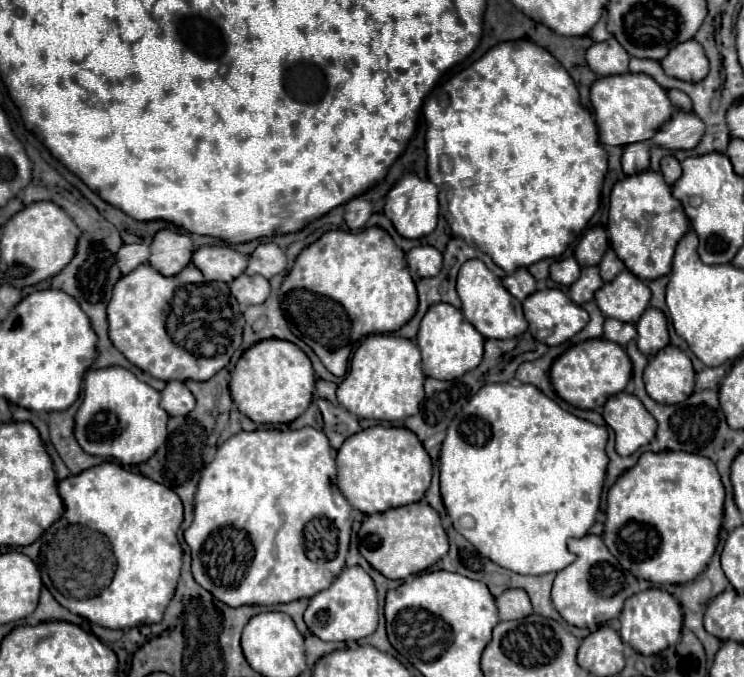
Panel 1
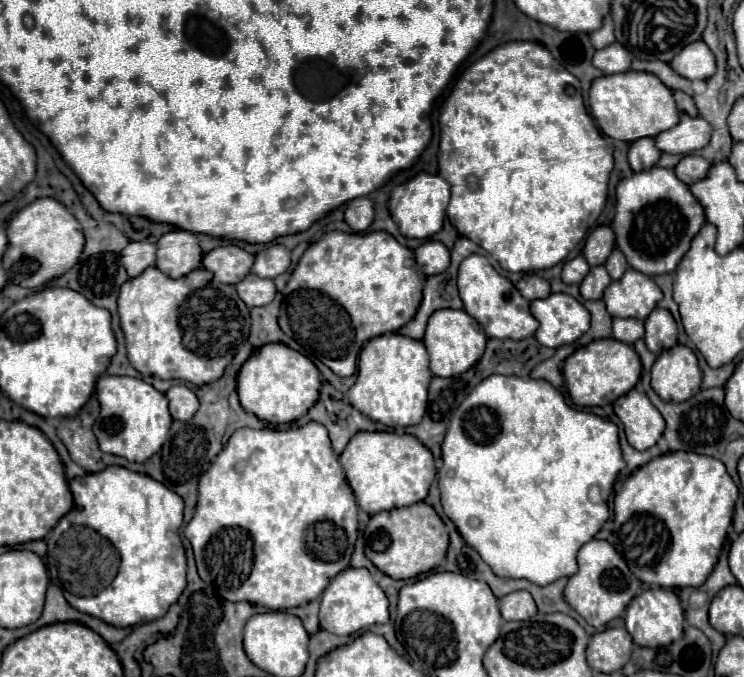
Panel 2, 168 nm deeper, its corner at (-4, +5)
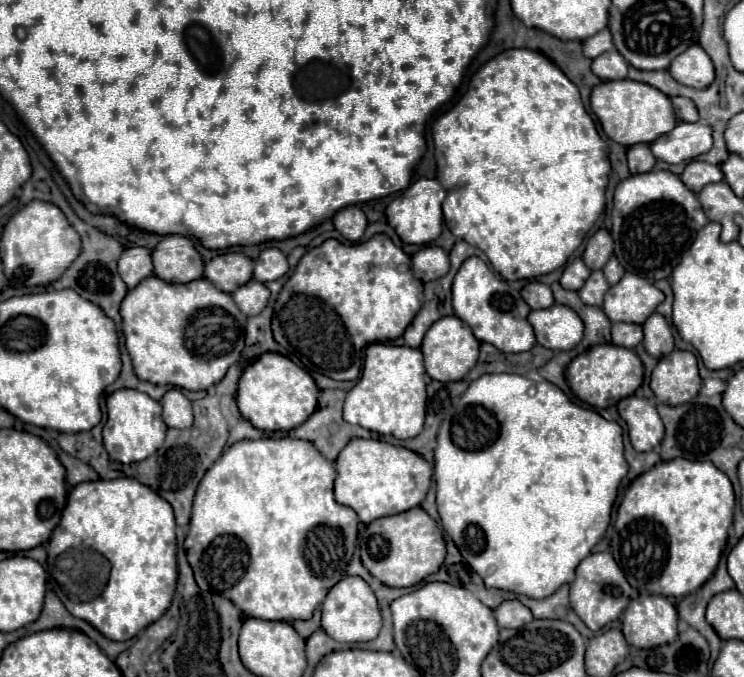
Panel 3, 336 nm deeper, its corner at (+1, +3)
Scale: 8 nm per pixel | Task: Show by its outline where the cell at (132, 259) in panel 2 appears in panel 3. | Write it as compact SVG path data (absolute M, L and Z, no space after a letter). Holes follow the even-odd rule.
M126 248L118 260L118 272L128 288L134 288L140 280L152 274L152 256L148 248Z

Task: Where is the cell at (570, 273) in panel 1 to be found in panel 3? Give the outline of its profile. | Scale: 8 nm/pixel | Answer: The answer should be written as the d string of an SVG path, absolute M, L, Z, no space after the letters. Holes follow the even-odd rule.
M576 258L564 268L564 272L560 276L560 284L566 290L580 290L580 286L586 282L588 274L590 274L590 270L584 266L582 258Z

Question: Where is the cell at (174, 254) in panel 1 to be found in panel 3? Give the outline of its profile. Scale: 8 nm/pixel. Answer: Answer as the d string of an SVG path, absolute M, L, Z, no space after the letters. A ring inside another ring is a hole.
M164 236L152 252L154 274L166 282L190 282L202 276L204 262L188 236Z

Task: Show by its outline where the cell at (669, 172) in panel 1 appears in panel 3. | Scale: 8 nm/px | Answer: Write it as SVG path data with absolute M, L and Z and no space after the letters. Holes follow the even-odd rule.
M694 160L690 162L684 172L680 174L680 180L694 192L698 194L706 184L710 182L720 182L724 176L722 176L722 170L710 162L700 162L700 160Z

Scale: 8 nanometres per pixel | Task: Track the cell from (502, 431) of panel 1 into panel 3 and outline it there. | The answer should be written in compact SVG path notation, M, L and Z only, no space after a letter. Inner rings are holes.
M484 374L478 380L474 380L468 386L468 390L460 396L450 426L442 430L442 434L438 434L438 446L434 450L434 480L436 480L436 504L442 526L452 536L464 560L480 574L484 584L488 588L520 592L540 600L550 596L562 584L570 584L574 578L574 568L580 564L582 558L586 558L592 552L594 544L604 536L610 524L610 512L618 494L618 484L628 472L628 462L624 458L622 428L616 422L608 422L598 412L574 404L558 386L546 380L536 384L534 396L528 394L530 386L532 382L518 374Z

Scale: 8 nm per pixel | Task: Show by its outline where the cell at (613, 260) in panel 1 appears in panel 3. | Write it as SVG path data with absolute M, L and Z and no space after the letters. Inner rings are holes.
M612 256L610 260L608 260L608 264L602 268L602 272L604 272L604 276L608 278L608 282L610 284L616 284L620 278L622 278L622 274L624 274L624 268L618 264L618 260Z

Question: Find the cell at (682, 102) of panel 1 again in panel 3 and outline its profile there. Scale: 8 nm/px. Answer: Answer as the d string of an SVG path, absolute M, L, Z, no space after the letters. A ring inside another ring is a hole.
M676 96L676 98L672 98L672 104L674 104L678 120L682 120L682 122L698 122L698 112L696 112L696 106L694 106L694 102L690 98Z

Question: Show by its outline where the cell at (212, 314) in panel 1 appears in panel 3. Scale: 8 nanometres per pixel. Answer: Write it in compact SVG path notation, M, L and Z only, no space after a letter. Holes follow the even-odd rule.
M148 276L136 288L128 290L120 304L120 316L134 372L140 380L152 384L172 384L182 390L208 390L224 378L230 364L234 364L244 350L246 316L236 308L232 296L214 288L208 278L198 278L188 284L170 284L158 276Z

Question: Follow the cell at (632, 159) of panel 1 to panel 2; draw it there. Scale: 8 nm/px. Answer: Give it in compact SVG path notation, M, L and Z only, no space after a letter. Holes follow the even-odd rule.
M641 138L635 140L629 148L629 164L633 168L633 172L641 172L645 168L653 168L659 160L661 152L655 146L653 138Z

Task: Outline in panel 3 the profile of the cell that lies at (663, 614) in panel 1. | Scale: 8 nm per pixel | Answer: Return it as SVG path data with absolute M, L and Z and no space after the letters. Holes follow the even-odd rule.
M664 596L634 598L622 618L622 634L630 646L654 648L676 640L678 614L674 604Z

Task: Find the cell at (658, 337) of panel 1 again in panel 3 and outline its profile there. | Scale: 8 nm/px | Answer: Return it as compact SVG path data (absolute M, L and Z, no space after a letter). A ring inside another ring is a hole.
M654 312L646 322L644 322L644 348L650 356L662 358L664 354L670 354L674 350L674 336L672 330L666 322L666 318L658 312Z

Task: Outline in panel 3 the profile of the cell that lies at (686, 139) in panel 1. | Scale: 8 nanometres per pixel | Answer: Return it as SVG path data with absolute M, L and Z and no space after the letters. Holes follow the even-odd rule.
M680 122L672 131L656 138L650 144L652 154L658 160L664 160L668 164L680 164L680 162L686 162L686 160L694 160L696 156L708 152L710 148L712 148L712 129L701 122Z

